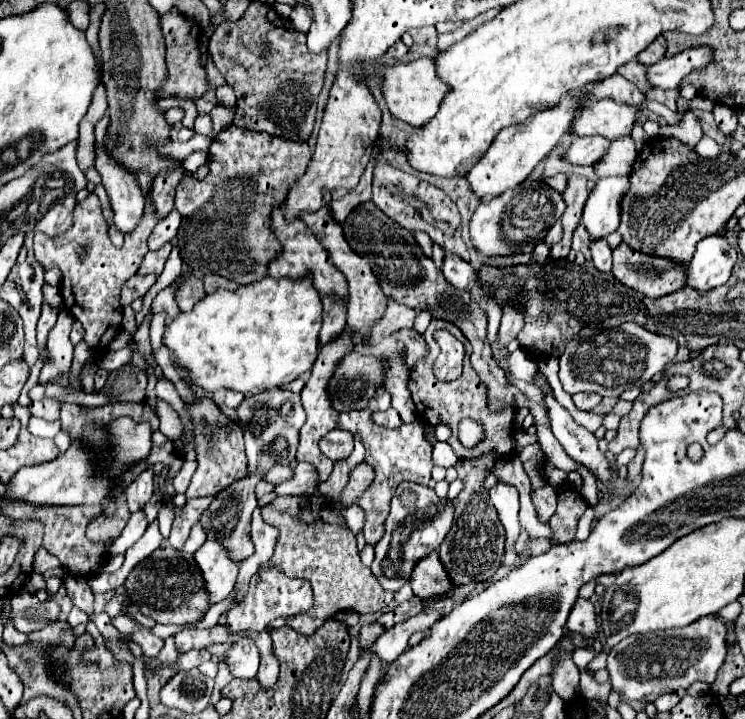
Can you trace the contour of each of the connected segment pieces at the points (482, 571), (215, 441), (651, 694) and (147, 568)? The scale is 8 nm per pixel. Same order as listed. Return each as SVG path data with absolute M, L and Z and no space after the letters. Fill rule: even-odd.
M483 456L483 460L459 460L459 464L455 466L465 488L453 502L453 526L439 546L439 560L453 588L471 582L487 582L501 566L501 556L505 548L503 526L489 500L489 492L483 488L483 480L491 472L491 466L491 456Z
M197 390L197 402L187 408L189 408L193 424L195 424L195 446L197 446L197 462L199 462L199 468L193 474L193 480L185 492L187 500L191 500L191 498L213 496L223 486L229 486L235 480L245 478L247 476L247 458L245 458L245 448L243 448L243 434L241 434L239 426L229 422L205 392ZM225 426L229 426L231 432L225 432Z
M703 616L703 620L695 620L695 624L689 624L687 628L673 628L653 634L639 634L629 636L621 640L617 646L611 648L611 654L607 658L607 670L611 674L611 688L625 696L627 700L639 700L639 702L653 702L657 696L677 690L687 690L693 682L705 682L713 684L717 678L717 672L725 660L727 654L727 628L717 616Z
M171 546L167 548L157 548L151 556L147 556L145 560L141 560L127 576L125 580L125 594L129 596L131 604L145 616L153 618L157 624L195 624L197 620L203 618L203 614L207 612L207 592L203 592L203 576L199 576L197 564L183 556L183 552L173 550Z

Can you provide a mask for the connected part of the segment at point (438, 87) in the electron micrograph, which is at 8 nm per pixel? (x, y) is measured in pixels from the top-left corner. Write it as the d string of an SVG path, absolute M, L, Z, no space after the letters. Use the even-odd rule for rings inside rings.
M425 56L411 62L397 62L395 66L385 66L381 88L383 88L383 98L387 102L391 116L417 128L437 114L439 104L449 90L449 86L437 78L433 60Z

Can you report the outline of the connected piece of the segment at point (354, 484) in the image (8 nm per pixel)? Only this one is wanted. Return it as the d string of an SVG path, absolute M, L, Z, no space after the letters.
M367 462L357 464L349 472L349 482L347 482L347 486L343 488L343 492L339 496L339 504L341 506L353 506L357 502L357 498L371 486L373 478L375 478L375 472Z

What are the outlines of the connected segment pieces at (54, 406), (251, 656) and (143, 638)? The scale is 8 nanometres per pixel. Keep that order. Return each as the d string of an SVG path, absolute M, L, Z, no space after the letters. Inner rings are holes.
M43 398L39 402L31 402L29 408L31 408L33 416L41 416L49 422L59 420L59 400L55 400L55 398Z
M239 640L231 644L231 648L225 652L223 662L229 666L233 678L253 678L259 668L259 650L253 644L253 640L249 642Z
M143 628L137 630L137 632L131 632L127 638L129 638L131 642L139 644L141 650L143 650L143 654L145 654L147 658L155 658L155 656L159 654L159 650L163 648L163 640L157 638L157 636L153 636L149 630L143 630Z

